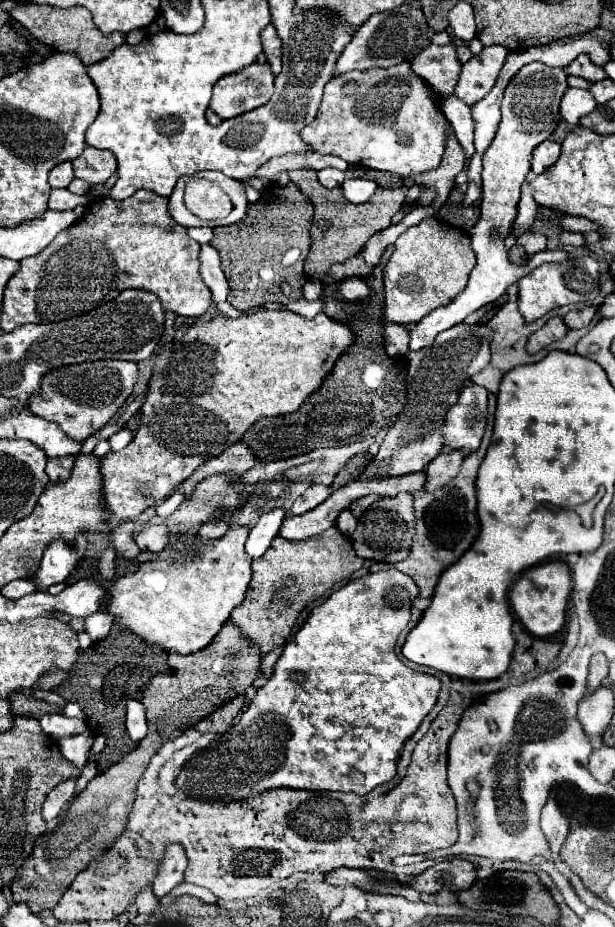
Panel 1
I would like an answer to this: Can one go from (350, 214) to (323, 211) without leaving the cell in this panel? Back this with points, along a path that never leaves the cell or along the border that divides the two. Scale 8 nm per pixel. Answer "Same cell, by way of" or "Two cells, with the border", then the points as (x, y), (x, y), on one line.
Same cell, by way of (337, 211)

